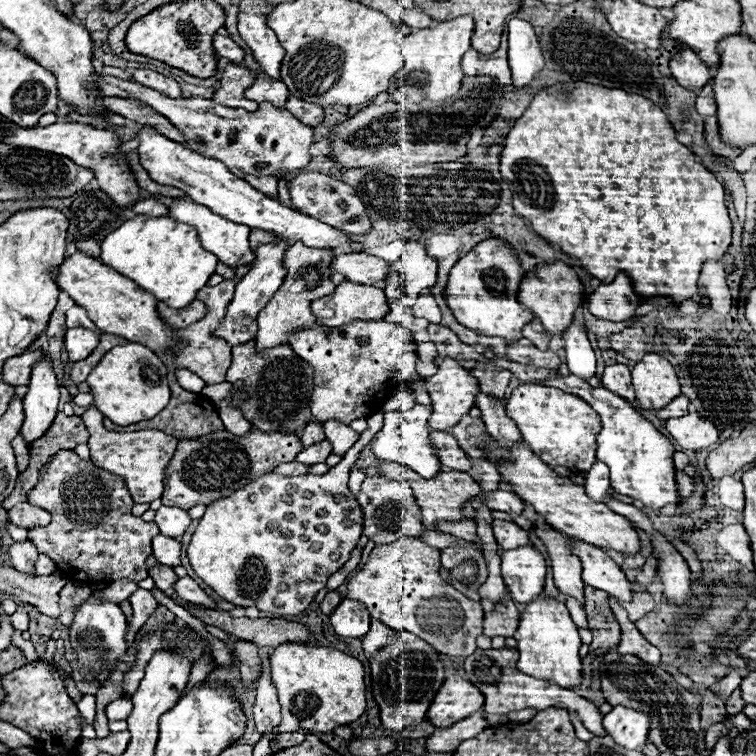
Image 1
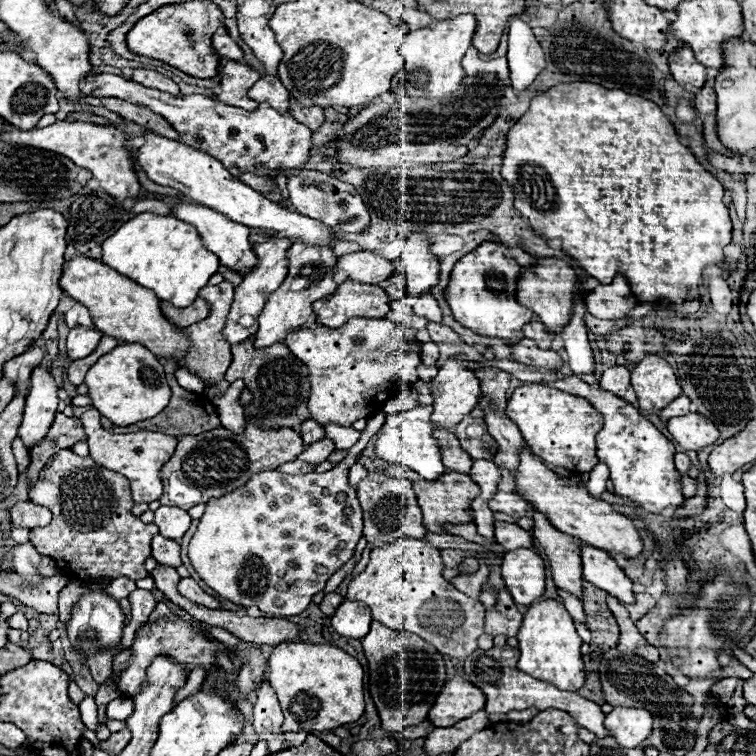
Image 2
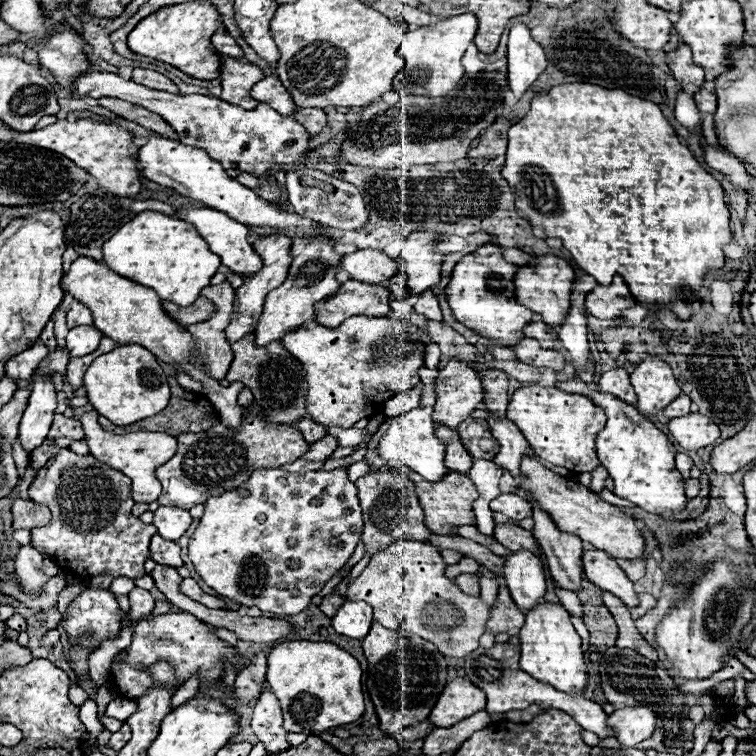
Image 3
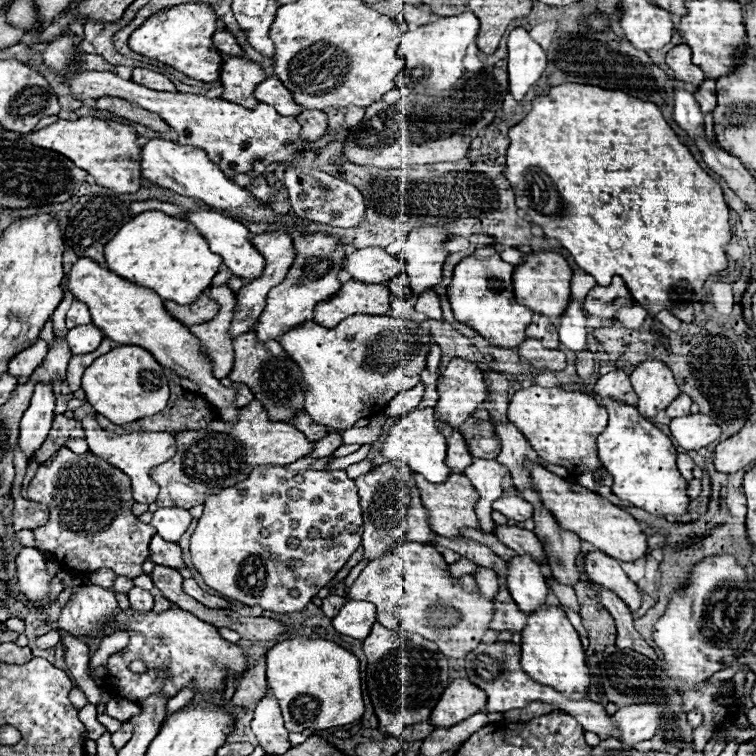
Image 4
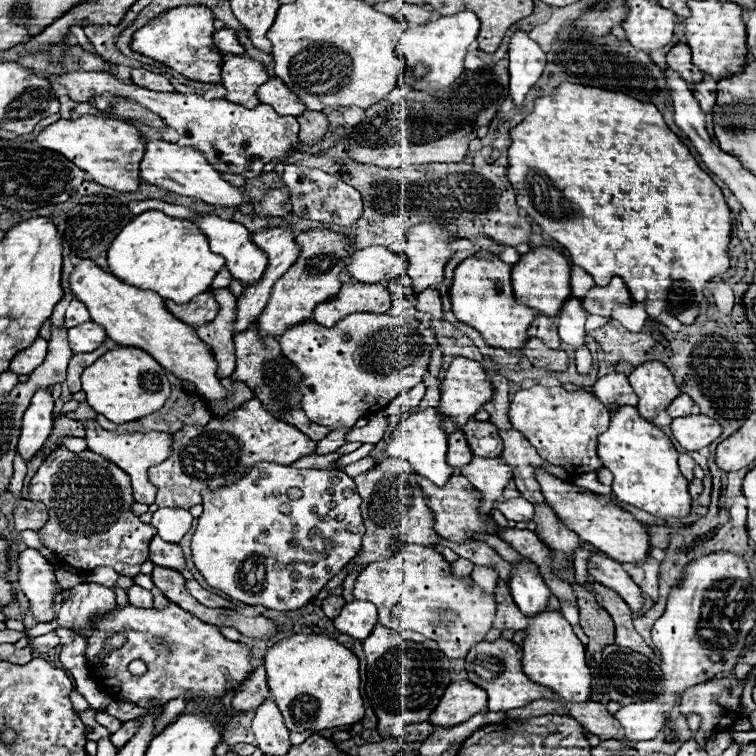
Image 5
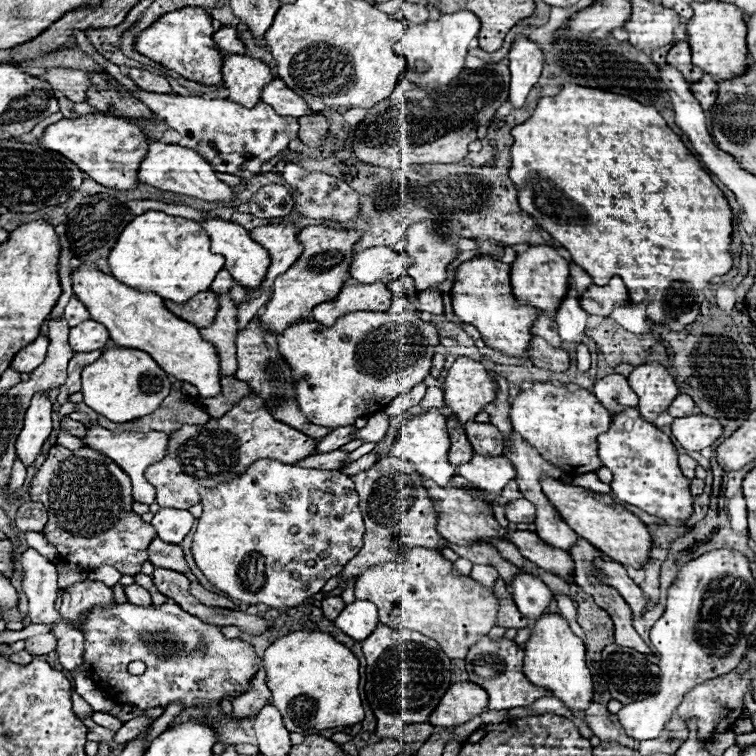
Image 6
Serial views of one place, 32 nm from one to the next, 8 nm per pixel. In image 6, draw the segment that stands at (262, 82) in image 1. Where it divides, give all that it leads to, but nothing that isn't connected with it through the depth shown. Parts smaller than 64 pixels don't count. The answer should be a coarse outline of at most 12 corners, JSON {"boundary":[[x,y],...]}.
{"boundary":[[280,78],[268,82],[260,100],[280,116],[312,112]]}

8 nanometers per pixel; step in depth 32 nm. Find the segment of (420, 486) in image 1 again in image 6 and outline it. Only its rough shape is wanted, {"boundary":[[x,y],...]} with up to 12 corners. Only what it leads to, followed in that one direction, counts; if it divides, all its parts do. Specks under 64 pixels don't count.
{"boundary":[[462,476],[422,484],[452,544],[504,540],[486,496]]}

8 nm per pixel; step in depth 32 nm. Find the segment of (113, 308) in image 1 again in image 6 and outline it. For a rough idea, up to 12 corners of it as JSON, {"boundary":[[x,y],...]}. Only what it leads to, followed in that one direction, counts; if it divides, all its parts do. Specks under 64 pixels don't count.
{"boundary":[[88,262],[74,296],[116,346],[148,352],[200,398],[222,392],[196,326]]}

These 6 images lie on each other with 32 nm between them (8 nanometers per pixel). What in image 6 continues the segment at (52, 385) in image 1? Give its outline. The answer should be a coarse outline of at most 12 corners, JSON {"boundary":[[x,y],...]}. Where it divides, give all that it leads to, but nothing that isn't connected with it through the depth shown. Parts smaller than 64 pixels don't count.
{"boundary":[[32,398],[16,452],[26,466],[36,460],[52,432],[52,402]]}

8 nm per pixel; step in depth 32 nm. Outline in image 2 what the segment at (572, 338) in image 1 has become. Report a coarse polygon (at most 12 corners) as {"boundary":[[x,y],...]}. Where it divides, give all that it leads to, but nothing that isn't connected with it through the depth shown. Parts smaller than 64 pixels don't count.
{"boundary":[[574,310],[560,336],[576,376],[594,374],[584,314]]}

